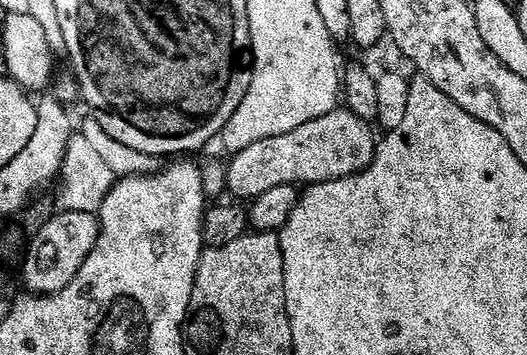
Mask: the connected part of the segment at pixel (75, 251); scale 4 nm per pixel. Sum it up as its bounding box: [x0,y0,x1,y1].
[22,211,100,295]

